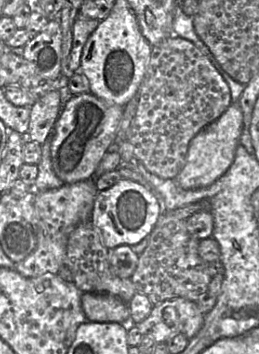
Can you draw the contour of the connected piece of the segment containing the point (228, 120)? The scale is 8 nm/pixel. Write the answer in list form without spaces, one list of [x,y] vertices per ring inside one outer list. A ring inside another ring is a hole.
[[[238,102],[231,103],[227,110],[215,121],[198,132],[190,141],[185,164],[174,178],[185,190],[206,187],[220,178],[232,165],[240,143],[243,114]]]

